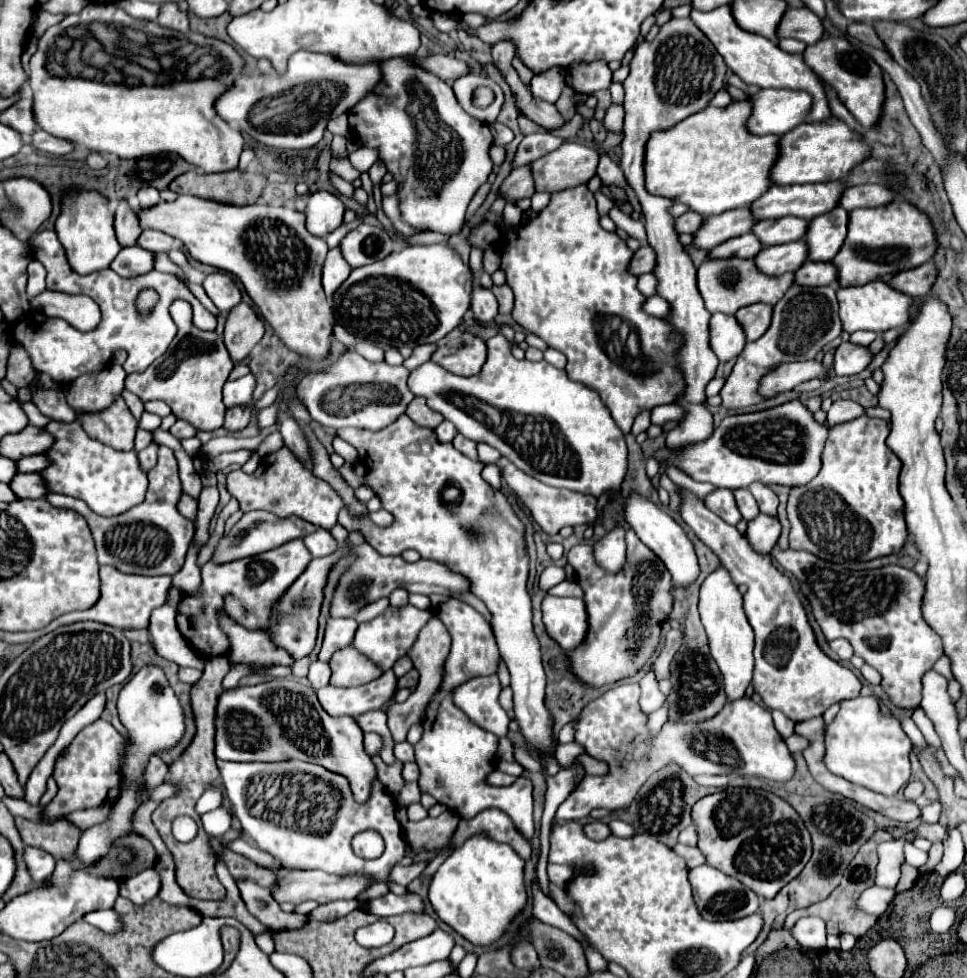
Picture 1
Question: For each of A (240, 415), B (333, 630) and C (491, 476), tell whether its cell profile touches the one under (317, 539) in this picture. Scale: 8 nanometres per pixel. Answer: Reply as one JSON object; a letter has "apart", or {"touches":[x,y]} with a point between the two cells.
{"A":"apart","B":"apart","C":"apart"}

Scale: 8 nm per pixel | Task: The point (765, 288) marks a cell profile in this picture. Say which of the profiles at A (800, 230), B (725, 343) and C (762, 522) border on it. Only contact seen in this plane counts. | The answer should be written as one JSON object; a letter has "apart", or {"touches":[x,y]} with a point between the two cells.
{"A":"apart","B":{"touches":[723,312]},"C":"apart"}

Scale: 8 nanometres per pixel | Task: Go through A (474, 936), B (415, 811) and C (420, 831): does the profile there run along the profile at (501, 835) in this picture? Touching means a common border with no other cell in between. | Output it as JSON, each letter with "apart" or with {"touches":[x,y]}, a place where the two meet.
{"A":{"touches":[496,841]},"B":"apart","C":{"touches":[452,834]}}

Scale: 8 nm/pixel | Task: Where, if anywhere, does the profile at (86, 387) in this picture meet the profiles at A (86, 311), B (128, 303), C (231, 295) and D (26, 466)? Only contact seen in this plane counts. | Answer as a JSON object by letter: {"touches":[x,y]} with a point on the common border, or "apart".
{"A":"apart","B":{"touches":[88,373]},"C":"apart","D":"apart"}

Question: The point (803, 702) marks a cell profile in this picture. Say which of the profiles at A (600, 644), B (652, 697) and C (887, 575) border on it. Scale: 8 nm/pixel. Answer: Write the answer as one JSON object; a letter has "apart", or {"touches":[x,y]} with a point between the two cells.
{"A":"apart","B":"apart","C":{"touches":[784,570]}}

